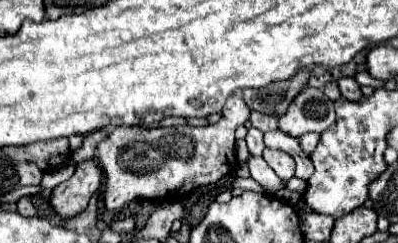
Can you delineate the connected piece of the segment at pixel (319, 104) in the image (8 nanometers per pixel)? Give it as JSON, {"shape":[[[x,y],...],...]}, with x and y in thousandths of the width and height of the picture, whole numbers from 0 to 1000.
{"shape":[[[807,366],[756,374],[721,465],[701,490],[701,531],[731,564],[766,547],[812,547],[842,506],[837,416]]]}

